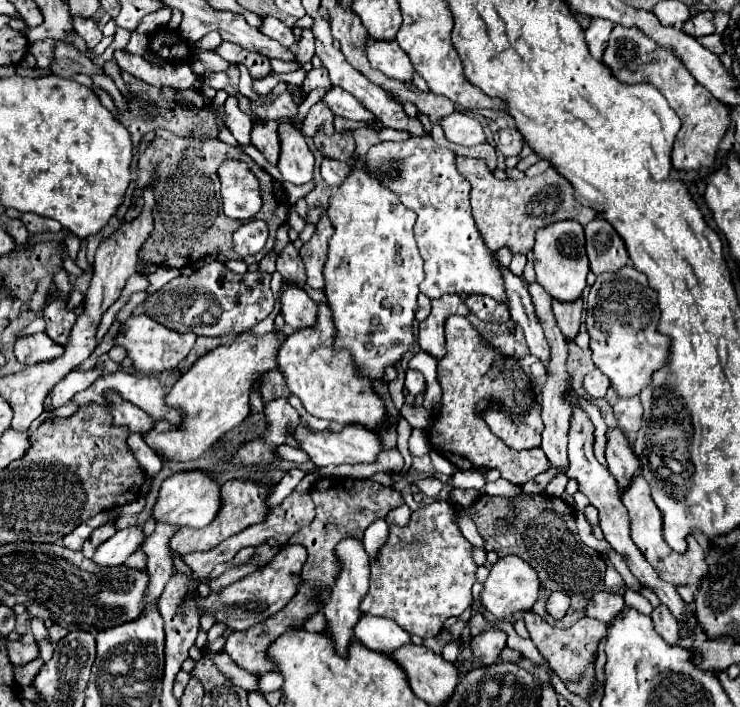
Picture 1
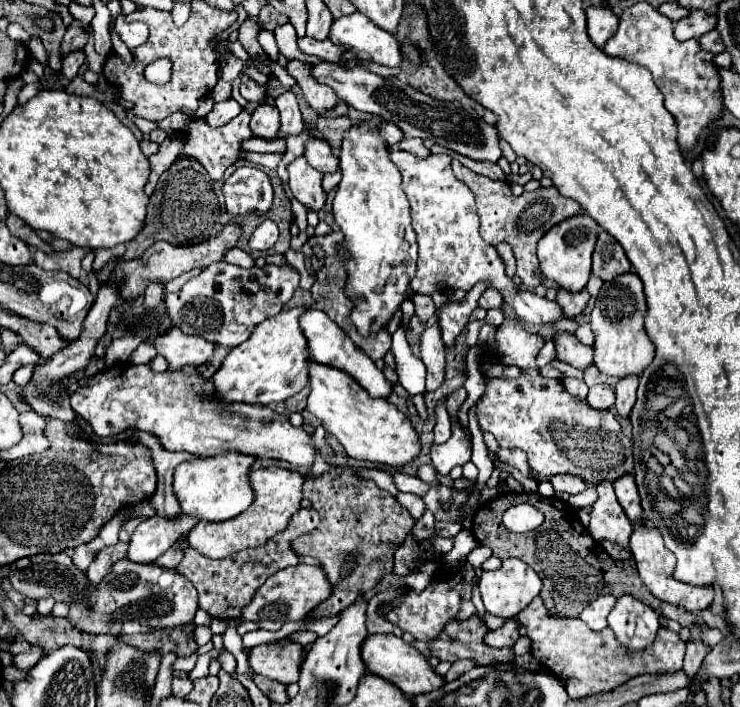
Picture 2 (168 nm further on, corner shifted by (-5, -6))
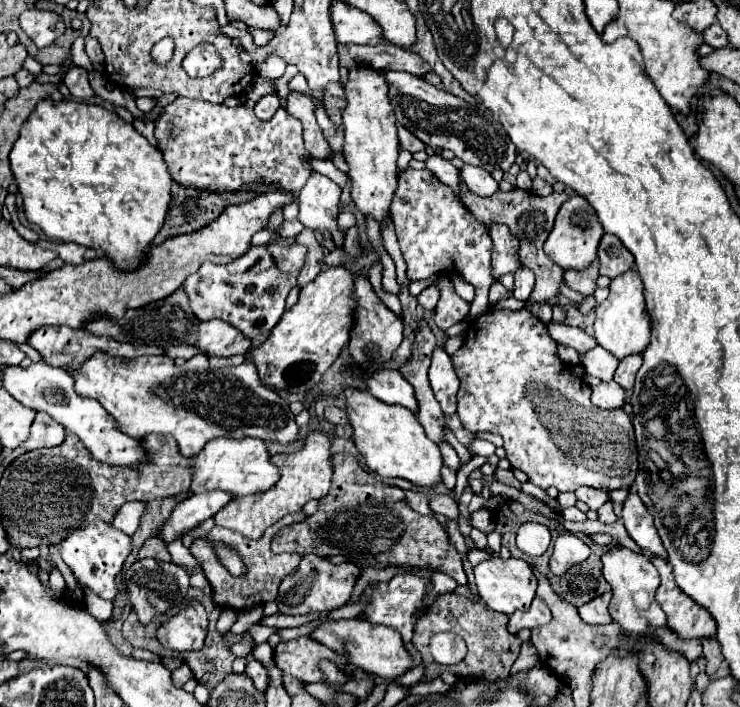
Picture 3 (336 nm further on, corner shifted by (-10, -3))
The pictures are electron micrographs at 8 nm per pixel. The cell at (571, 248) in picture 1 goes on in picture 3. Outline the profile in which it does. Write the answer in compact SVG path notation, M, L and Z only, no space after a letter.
M572 194L556 216L554 228L544 244L544 252L564 270L570 270L570 268L584 270L596 258L596 250L598 250L602 236L604 236L604 228L600 226L600 220L596 218L596 212L588 204L588 200L578 194Z

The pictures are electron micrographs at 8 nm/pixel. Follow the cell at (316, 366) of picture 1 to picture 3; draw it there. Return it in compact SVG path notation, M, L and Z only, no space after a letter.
M352 388L344 392L344 402L354 428L354 444L364 454L372 472L386 478L410 480L416 488L434 488L442 482L440 448L424 434L424 428L412 412L408 412L404 406L384 404L370 392Z

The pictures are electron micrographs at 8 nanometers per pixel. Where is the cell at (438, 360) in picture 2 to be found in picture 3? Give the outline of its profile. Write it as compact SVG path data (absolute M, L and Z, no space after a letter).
M436 348L432 354L428 378L432 384L434 396L440 402L444 414L454 414L456 412L456 392L458 392L460 380L454 372L450 356L442 348Z

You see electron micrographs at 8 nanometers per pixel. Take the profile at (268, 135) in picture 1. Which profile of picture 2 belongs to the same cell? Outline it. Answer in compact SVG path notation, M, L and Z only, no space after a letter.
M259 103L251 117L251 131L255 137L275 141L275 133L279 133L279 111L267 103Z

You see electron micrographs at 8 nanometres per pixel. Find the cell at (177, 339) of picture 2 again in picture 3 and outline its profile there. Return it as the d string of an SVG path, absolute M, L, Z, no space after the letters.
M208 320L200 324L198 348L206 350L208 356L236 356L246 354L252 346L252 340L242 338L244 334L236 332L228 322Z

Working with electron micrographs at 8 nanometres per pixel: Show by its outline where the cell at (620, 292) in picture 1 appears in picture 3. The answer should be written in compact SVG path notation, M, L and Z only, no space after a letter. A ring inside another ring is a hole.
M628 270L620 276L616 276L608 288L610 288L608 298L596 306L596 322L594 322L596 342L620 360L614 380L624 390L632 390L636 372L642 366L640 352L644 352L644 348L648 346L648 340L650 340L650 318L648 318L648 312L644 306L644 294L642 294L644 288L642 288L642 280L636 274L636 270ZM624 356L628 356L628 358L624 358Z

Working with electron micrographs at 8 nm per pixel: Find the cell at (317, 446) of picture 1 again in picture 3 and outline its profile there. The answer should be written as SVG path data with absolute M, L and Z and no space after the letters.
M104 352L92 354L80 368L72 372L74 390L80 396L88 396L98 400L104 410L118 422L118 428L136 438L146 438L148 434L168 434L172 436L182 456L196 456L206 442L218 436L226 438L260 438L268 444L292 444L298 436L298 426L294 416L286 404L278 404L276 390L264 386L256 374L256 366L252 362L242 362L240 366L230 368L210 368L208 358L202 354L192 356L182 366L176 366L168 356L140 356L140 358L120 358L108 356Z

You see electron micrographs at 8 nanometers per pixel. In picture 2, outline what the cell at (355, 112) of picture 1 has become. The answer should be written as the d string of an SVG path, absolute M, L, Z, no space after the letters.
M379 121L379 135L389 143L389 145L395 145L403 139L403 133L397 125L391 125L387 121Z

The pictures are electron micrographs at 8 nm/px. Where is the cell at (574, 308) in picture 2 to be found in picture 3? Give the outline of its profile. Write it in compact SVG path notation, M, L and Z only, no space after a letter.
M594 260L586 270L566 270L564 282L568 288L580 292L582 296L590 296L596 290L598 278L598 260Z

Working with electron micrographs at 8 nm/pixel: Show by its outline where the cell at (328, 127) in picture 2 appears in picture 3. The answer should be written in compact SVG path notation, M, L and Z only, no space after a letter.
M326 92L324 104L326 104L326 112L328 112L330 120L340 128L340 126L342 126L342 110L344 110L346 100L344 100L344 98L336 98L336 96L332 96L330 92Z

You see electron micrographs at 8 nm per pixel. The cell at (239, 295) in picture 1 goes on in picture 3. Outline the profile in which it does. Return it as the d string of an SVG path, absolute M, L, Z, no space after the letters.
M276 242L262 244L262 246L250 246L250 250L244 256L236 258L230 264L218 266L218 264L212 264L212 262L204 262L198 268L198 272L188 276L188 280L184 284L184 292L190 298L190 306L192 306L194 314L202 322L218 318L218 320L228 322L236 330L240 330L246 338L260 340L276 326L276 322L284 314L286 298L288 298L290 290L296 286L296 278L298 278L302 266L304 266L304 260L306 260L306 252L308 252L308 248L302 246L302 244L296 244L296 242L290 244L290 246L282 246L282 244L276 244Z

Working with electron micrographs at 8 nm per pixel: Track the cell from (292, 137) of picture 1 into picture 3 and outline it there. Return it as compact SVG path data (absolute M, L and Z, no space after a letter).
M312 172L306 186L298 194L298 220L318 232L330 232L336 248L344 244L344 232L340 230L336 218L340 212L340 188L330 178Z

